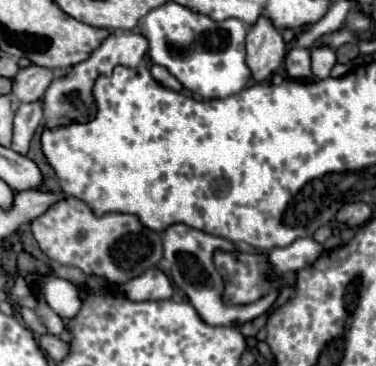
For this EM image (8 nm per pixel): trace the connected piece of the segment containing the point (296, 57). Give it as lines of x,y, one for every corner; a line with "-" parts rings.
292,48
286,54
286,72
290,78
312,78
310,70
310,52
306,48

